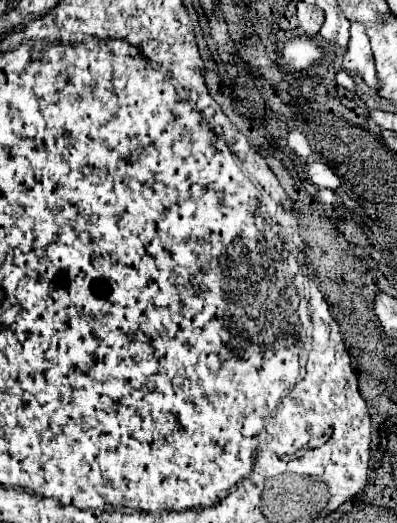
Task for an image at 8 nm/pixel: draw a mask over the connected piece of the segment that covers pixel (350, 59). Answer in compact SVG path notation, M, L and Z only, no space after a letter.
M351 22L349 32L351 32L351 40L349 40L349 46L347 46L347 54L343 56L343 68L351 74L359 74L371 88L377 90L375 64L365 28L357 22Z

